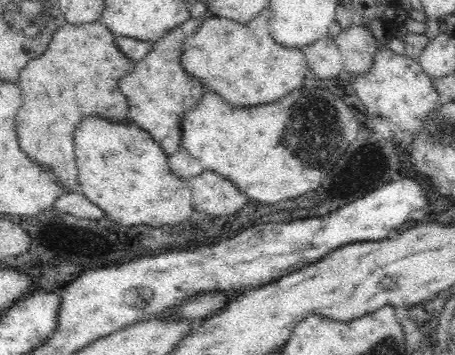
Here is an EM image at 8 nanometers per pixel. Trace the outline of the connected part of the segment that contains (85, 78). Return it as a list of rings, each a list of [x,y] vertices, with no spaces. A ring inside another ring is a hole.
[[[100,20],[78,25],[65,21],[53,33],[45,54],[33,58],[19,74],[23,106],[17,114],[17,134],[21,150],[29,159],[49,167],[66,192],[78,184],[73,132],[81,118],[95,114],[122,121],[129,113],[119,80],[134,69],[136,62],[115,45],[115,37]]]

